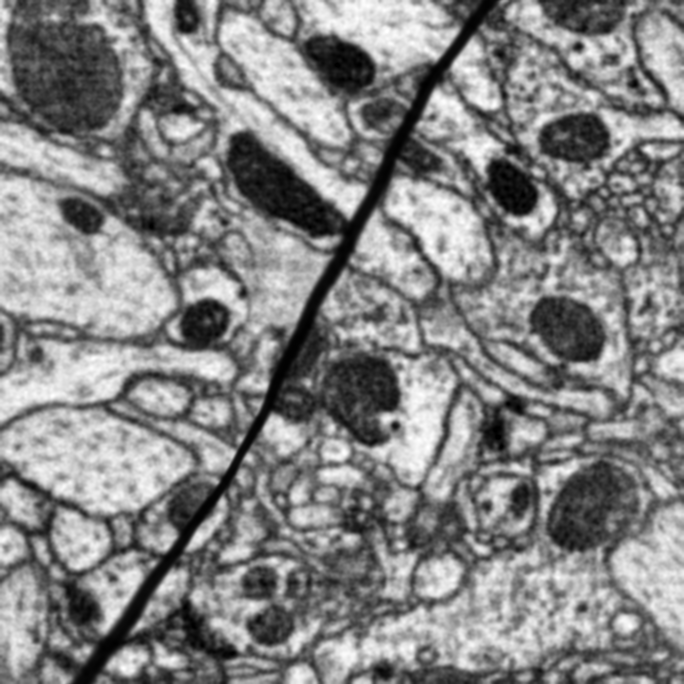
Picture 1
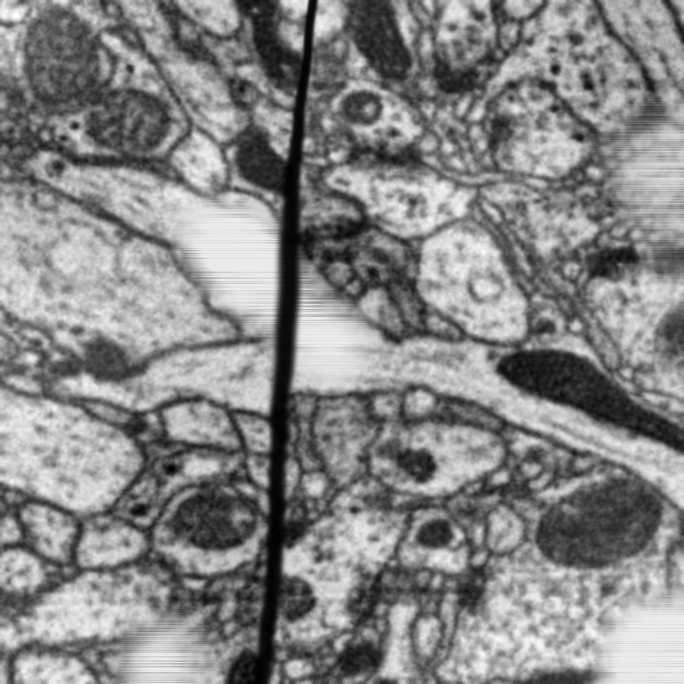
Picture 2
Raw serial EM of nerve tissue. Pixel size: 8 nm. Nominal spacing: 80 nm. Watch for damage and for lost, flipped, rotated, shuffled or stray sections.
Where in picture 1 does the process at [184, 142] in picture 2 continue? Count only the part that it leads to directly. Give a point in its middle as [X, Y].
[178, 127]

